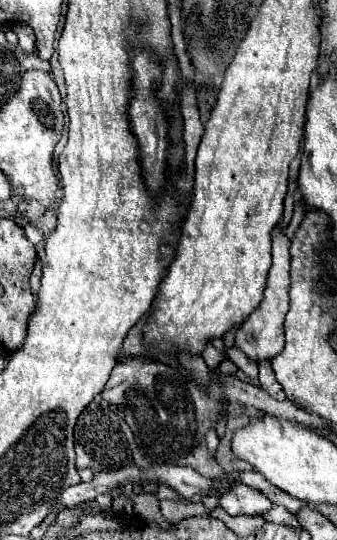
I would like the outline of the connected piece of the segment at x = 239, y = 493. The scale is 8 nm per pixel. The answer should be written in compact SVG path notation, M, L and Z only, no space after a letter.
M232 486L226 494L220 496L220 506L230 516L260 516L272 508L272 502L250 486Z

